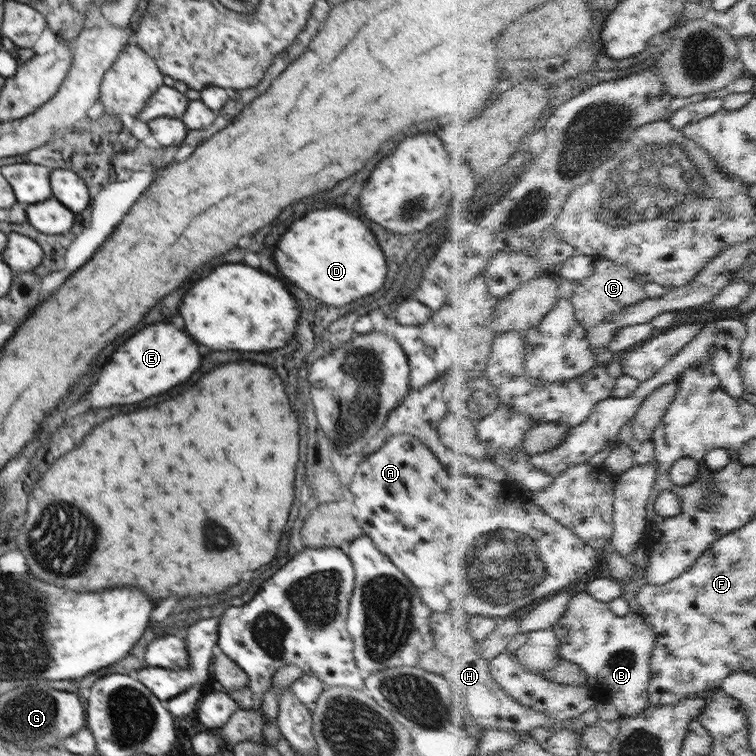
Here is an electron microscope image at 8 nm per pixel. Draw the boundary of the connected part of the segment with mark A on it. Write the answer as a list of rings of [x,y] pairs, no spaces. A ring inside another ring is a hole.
[[[394,434],[380,447],[378,451],[370,454],[368,460],[364,460],[358,470],[353,475],[353,481],[350,483],[350,496],[354,494],[354,502],[360,512],[358,513],[358,524],[362,526],[364,534],[372,538],[376,548],[386,554],[414,584],[422,602],[428,606],[428,609],[435,615],[439,622],[464,623],[470,616],[482,614],[495,617],[497,619],[508,618],[516,610],[532,602],[536,602],[542,596],[556,596],[560,591],[564,591],[575,580],[584,578],[590,574],[600,561],[601,552],[591,544],[588,544],[575,530],[568,528],[559,519],[554,518],[550,513],[541,508],[533,499],[526,500],[523,493],[523,487],[520,484],[508,484],[503,478],[494,479],[486,476],[472,476],[467,474],[450,474],[445,466],[436,458],[436,455],[418,438],[413,435]]]

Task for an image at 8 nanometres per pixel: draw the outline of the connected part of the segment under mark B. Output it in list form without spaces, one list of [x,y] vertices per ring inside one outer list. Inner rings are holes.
[[[586,590],[573,598],[568,613],[560,619],[553,630],[562,642],[561,654],[563,658],[582,666],[589,674],[589,684],[587,686],[590,686],[593,691],[602,691],[602,694],[606,694],[607,700],[613,701],[613,704],[625,719],[637,717],[650,707],[651,682],[655,678],[653,656],[655,656],[654,650],[659,635],[656,634],[652,625],[643,615],[632,612],[628,616],[619,616],[612,611],[610,603],[596,599]]]

